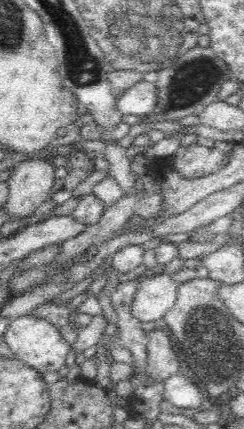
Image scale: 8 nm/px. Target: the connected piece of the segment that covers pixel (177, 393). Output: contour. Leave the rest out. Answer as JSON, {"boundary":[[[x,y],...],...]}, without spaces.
{"boundary":[[[180,373],[164,381],[164,399],[179,409],[199,408],[204,393],[188,378]]]}

